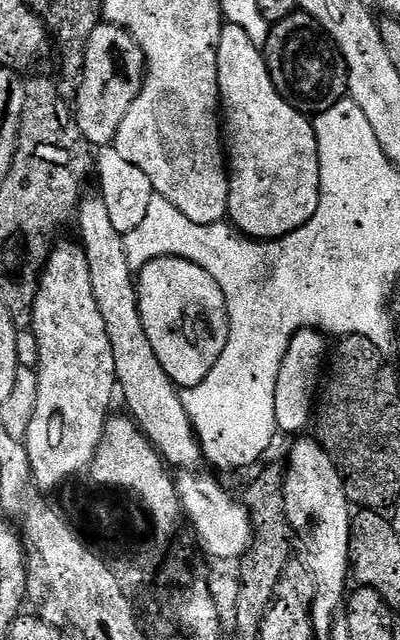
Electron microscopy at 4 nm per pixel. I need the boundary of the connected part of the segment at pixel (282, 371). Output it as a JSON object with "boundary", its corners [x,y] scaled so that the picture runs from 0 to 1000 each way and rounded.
{"boundary":[[[750,514],[725,533],[698,577],[695,603],[688,606],[688,661],[703,678],[750,680],[768,672],[760,670],[768,664],[773,669],[805,608],[805,591],[815,583],[815,559],[825,552],[820,533],[823,528],[795,514]]]}

